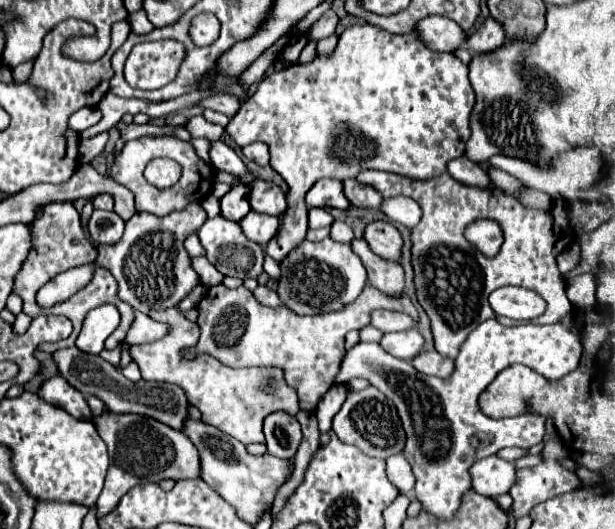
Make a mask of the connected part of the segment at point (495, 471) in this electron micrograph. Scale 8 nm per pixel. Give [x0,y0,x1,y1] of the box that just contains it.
[470,455,514,497]

